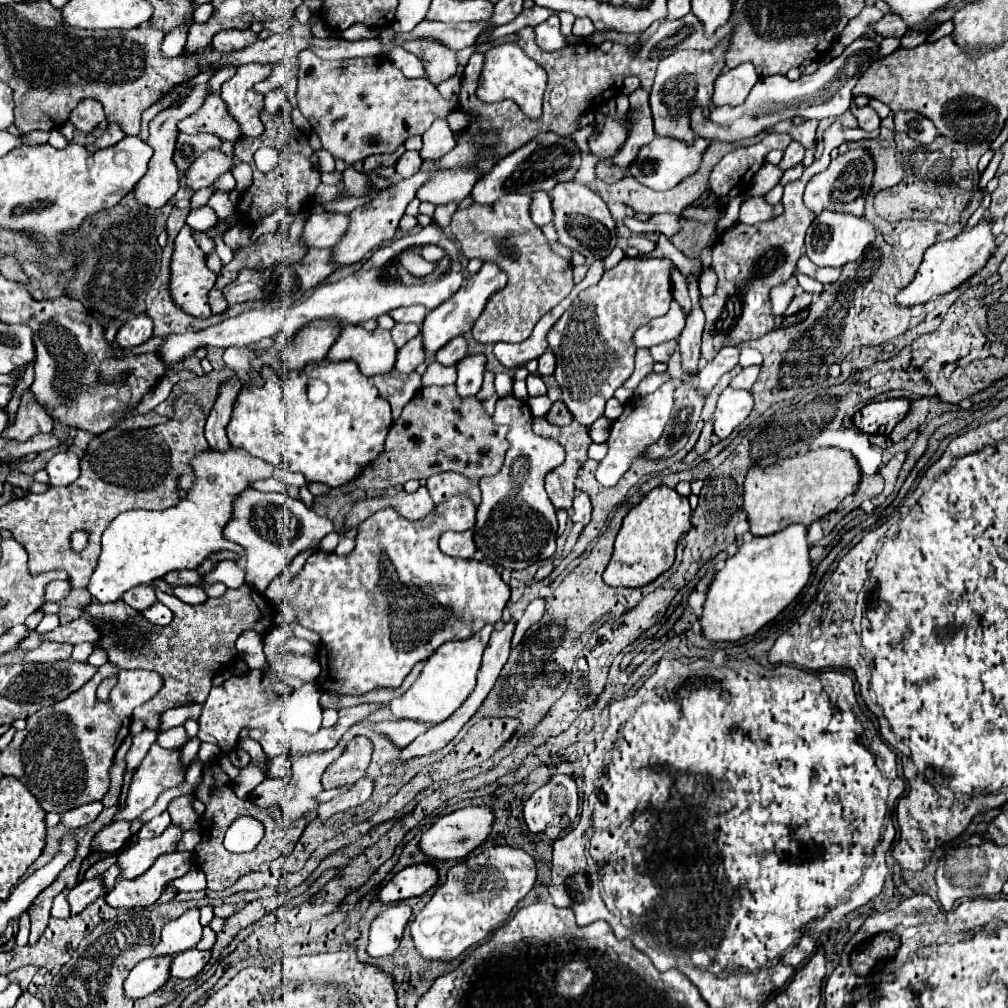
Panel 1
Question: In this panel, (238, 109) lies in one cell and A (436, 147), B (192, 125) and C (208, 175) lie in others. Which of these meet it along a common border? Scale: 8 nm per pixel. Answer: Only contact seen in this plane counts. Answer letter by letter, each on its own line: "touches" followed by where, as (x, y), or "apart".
A: apart
B: touches (230, 114)
C: apart

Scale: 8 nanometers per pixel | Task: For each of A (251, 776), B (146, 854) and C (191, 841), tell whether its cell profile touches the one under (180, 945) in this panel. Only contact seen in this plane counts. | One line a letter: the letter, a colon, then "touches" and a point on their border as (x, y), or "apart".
A: apart
B: apart
C: apart

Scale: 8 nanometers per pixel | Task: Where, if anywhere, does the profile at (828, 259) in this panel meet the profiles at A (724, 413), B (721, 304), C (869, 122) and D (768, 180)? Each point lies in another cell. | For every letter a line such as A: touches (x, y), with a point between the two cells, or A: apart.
A: apart
B: touches (805, 235)
C: apart
D: apart

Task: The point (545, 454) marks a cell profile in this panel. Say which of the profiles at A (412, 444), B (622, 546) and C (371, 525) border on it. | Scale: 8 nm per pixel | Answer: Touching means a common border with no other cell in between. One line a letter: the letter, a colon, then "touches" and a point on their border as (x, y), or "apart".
A: touches (507, 449)
B: apart
C: touches (489, 564)

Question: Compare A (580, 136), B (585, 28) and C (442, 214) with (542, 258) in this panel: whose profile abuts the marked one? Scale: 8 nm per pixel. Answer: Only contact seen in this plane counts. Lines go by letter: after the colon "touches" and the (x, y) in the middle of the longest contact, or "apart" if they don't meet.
A: apart
B: apart
C: touches (450, 219)

